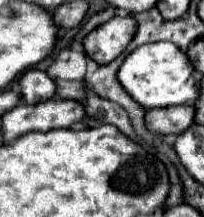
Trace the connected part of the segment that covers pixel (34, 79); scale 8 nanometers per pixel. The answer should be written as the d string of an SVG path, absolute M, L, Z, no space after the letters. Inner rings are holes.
M28 70L20 78L20 98L24 104L40 104L54 96L54 80L42 70Z

